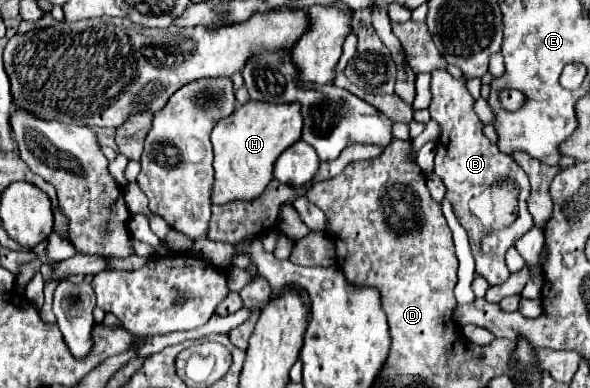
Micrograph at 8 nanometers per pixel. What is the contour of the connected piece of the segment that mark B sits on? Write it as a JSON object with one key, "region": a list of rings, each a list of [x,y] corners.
{"region":[[[436,69],[436,73],[432,73],[430,91],[430,117],[442,129],[436,143],[434,173],[444,181],[444,199],[452,203],[460,225],[468,231],[476,273],[494,275],[492,283],[502,283],[502,275],[510,275],[504,265],[506,251],[514,247],[518,237],[534,227],[532,215],[528,213],[528,175],[512,157],[500,153],[496,143],[482,135],[482,121],[472,109],[474,99],[464,87],[464,79],[454,79],[446,69]]]}

